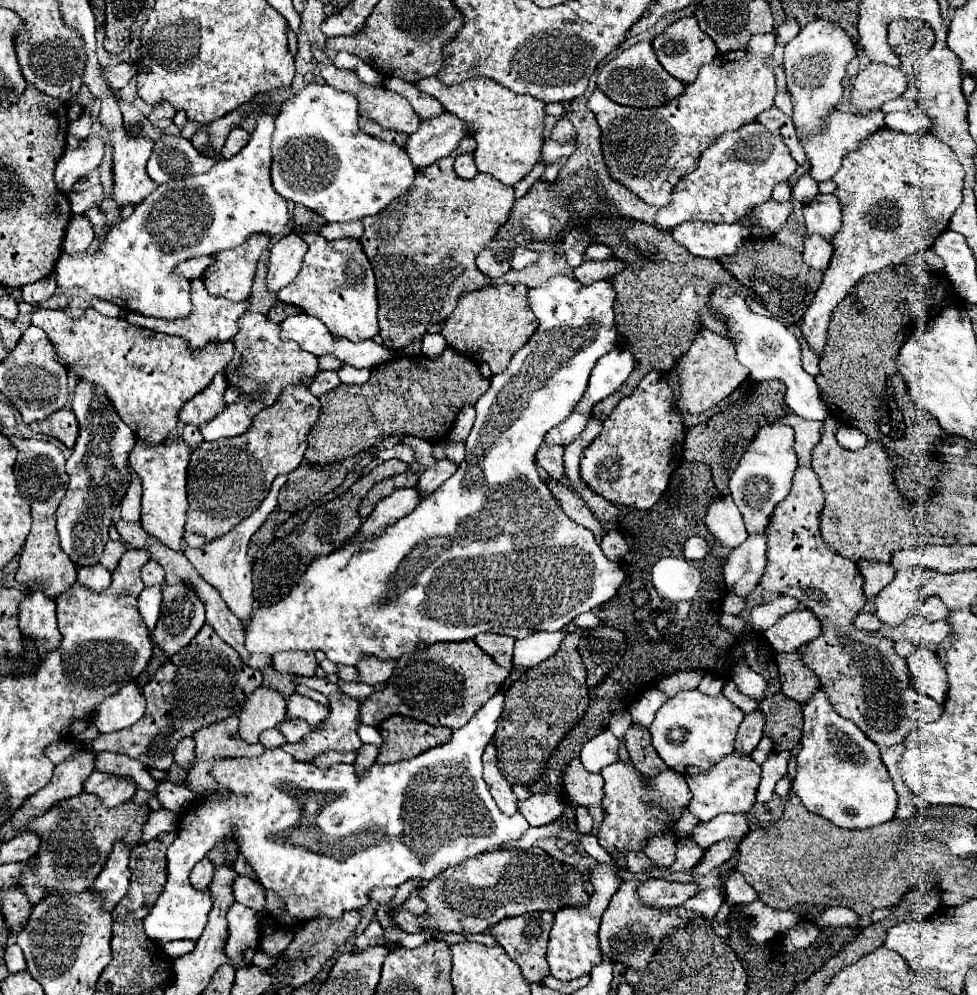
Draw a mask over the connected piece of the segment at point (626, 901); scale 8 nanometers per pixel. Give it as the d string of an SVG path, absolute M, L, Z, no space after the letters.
M626 881L610 899L608 909L602 915L600 925L600 949L604 957L610 957L612 961L622 961L634 969L644 969L648 965L650 955L656 951L660 939L668 935L674 927L684 927L690 917L694 917L694 911L684 911L676 907L656 909L656 907L644 907L636 899L636 883Z

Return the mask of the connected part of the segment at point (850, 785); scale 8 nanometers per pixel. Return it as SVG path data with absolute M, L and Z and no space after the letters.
M818 687L810 699L803 705L804 725L802 743L796 755L796 779L792 783L792 791L802 799L804 807L812 813L822 815L824 819L836 823L842 829L870 829L880 823L886 823L894 817L898 807L898 793L880 759L880 751L874 741L870 741L852 721L840 719L828 701L828 695L822 687Z

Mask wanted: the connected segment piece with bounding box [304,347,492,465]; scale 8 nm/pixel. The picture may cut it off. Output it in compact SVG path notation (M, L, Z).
M450 347L440 355L440 359L428 359L426 355L414 355L414 357L394 357L388 363L382 363L380 367L372 369L372 377L364 385L344 385L340 383L336 389L320 395L320 415L314 423L310 435L308 435L308 449L304 453L306 461L310 465L328 465L336 461L344 461L348 457L354 457L362 451L368 451L382 443L386 437L392 435L414 435L422 437L430 443L442 441L456 419L456 411L462 411L466 405L474 405L478 397L482 397L488 387L490 379L482 377L478 365L470 361L464 355L456 355Z

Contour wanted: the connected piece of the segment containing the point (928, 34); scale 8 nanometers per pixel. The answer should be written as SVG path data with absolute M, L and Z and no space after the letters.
M896 19L890 23L888 43L898 55L908 55L912 51L928 51L934 45L934 31L924 21Z

